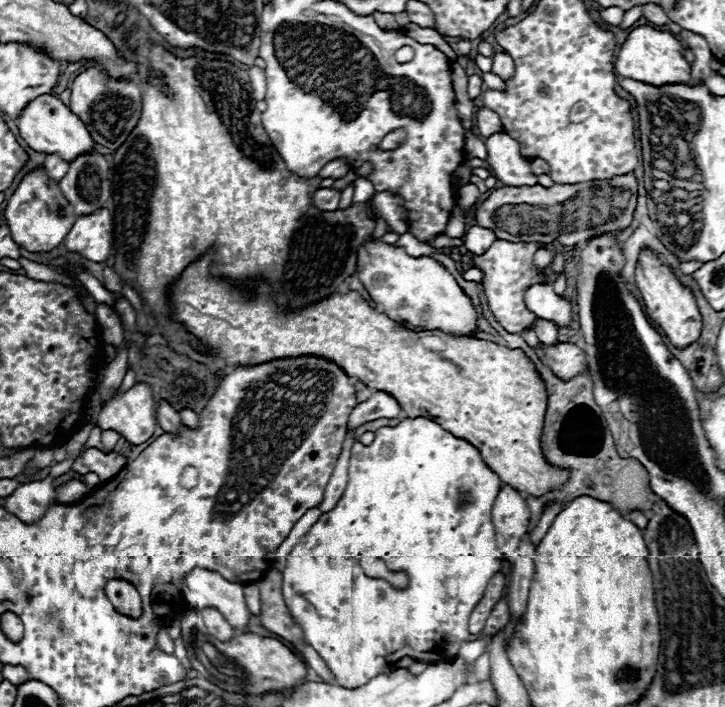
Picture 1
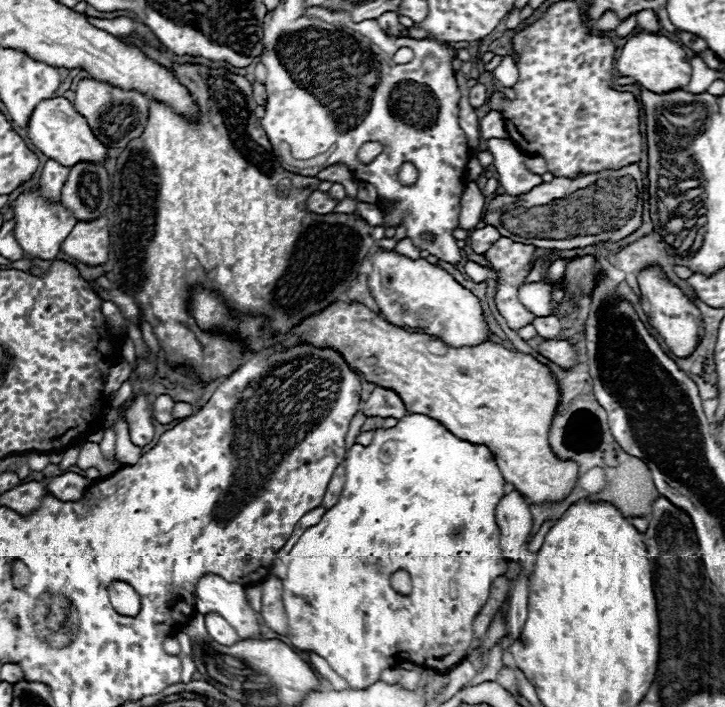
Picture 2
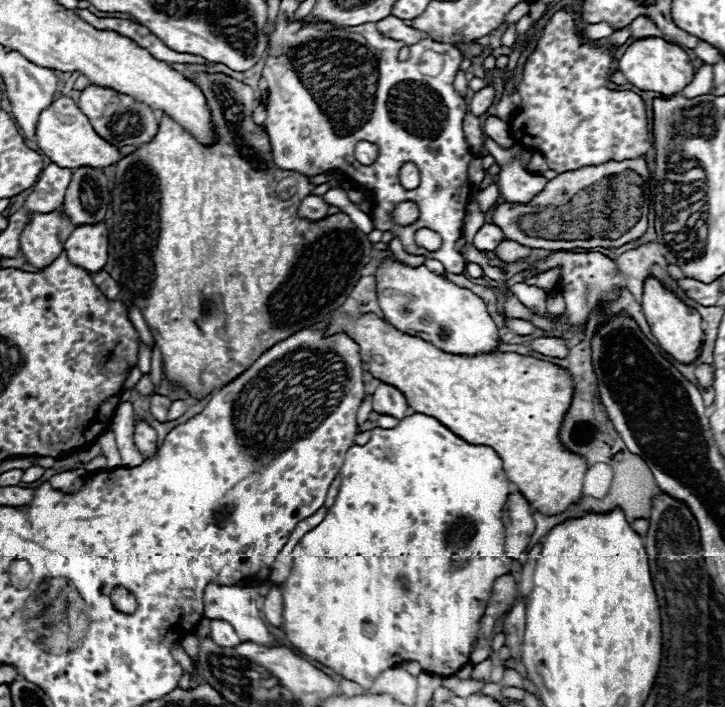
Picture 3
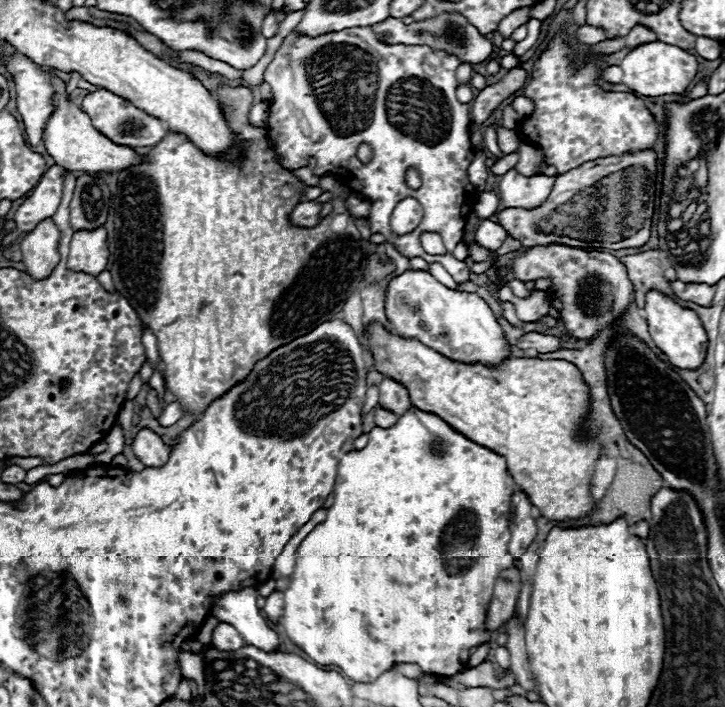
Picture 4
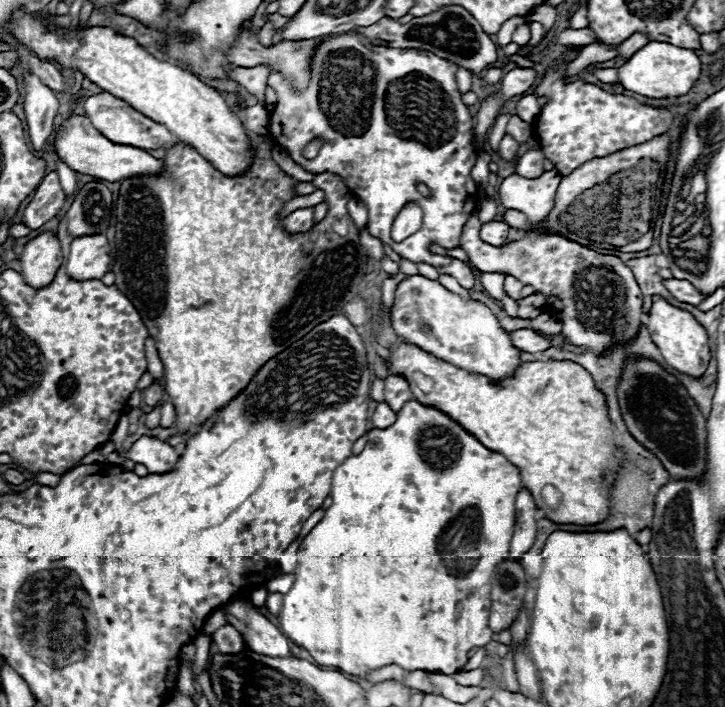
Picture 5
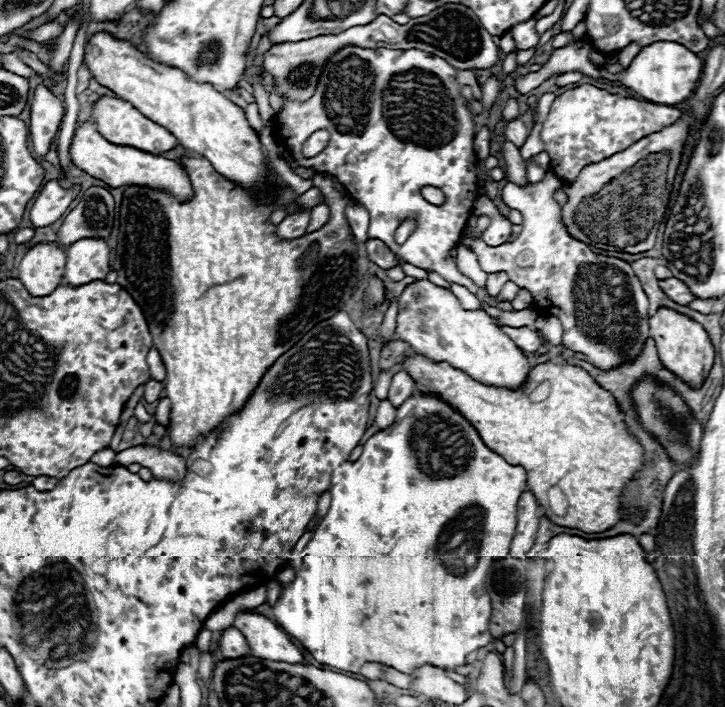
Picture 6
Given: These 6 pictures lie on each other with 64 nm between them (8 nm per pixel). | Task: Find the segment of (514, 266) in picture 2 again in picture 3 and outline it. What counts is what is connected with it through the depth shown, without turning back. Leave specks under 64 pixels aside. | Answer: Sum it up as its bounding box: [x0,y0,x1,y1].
[494,240,532,320]

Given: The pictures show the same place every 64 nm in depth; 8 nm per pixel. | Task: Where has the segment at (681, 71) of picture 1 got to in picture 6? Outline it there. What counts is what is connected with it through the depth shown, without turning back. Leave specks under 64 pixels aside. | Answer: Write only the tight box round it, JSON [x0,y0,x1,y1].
[614,42,702,106]

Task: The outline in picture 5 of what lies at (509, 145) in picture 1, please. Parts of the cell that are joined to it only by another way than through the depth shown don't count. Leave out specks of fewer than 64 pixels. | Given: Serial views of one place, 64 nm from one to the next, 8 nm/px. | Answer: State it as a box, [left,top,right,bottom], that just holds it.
[486,114,560,220]

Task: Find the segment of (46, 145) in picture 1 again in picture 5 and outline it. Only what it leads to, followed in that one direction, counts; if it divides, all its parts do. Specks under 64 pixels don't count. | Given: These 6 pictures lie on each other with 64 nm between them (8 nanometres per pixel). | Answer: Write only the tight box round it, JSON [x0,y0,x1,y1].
[54,114,162,182]

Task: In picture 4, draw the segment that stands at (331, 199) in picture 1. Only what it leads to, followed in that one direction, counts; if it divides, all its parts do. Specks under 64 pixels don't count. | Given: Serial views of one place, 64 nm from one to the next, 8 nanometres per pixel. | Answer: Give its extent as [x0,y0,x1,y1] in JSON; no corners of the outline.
[290,200,322,226]

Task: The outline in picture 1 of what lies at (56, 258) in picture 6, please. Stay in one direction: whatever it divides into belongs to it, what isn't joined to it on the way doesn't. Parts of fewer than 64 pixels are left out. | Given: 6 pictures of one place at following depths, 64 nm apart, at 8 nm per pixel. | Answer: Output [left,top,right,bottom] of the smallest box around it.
[4,166,76,252]

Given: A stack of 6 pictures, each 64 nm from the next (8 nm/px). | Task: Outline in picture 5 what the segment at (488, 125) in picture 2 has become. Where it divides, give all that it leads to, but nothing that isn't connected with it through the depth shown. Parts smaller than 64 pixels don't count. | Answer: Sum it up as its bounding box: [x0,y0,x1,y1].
[500,134,520,160]

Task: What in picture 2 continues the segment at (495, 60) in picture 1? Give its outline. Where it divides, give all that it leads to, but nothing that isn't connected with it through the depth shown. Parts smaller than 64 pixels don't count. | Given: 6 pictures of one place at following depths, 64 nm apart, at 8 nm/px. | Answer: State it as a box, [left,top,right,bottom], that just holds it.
[492,56,518,86]

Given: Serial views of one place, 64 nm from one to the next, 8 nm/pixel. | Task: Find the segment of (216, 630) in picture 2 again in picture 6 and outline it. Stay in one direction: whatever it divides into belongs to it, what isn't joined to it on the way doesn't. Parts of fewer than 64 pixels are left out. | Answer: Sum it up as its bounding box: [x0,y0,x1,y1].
[218,626,250,658]

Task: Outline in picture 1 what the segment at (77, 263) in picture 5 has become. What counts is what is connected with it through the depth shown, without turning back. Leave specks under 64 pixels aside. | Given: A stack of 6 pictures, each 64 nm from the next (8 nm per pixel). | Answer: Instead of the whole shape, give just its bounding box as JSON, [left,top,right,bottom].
[64,208,112,262]

